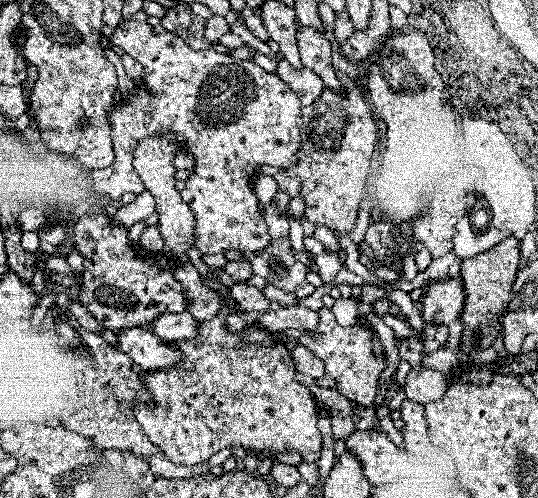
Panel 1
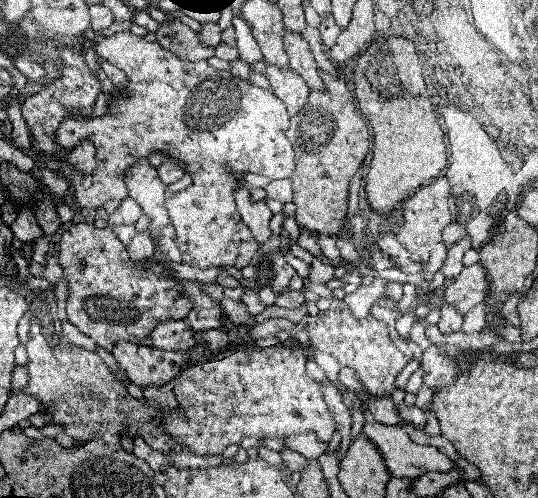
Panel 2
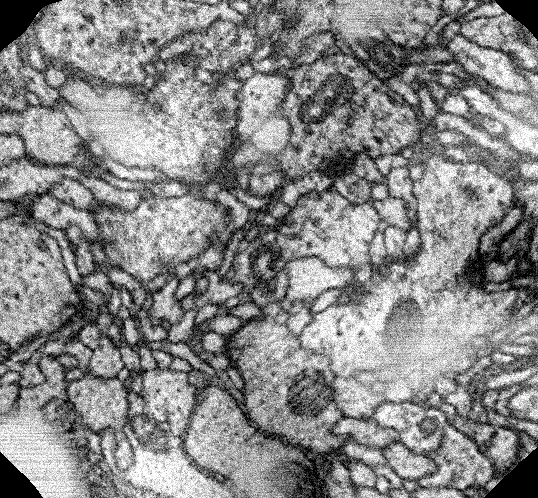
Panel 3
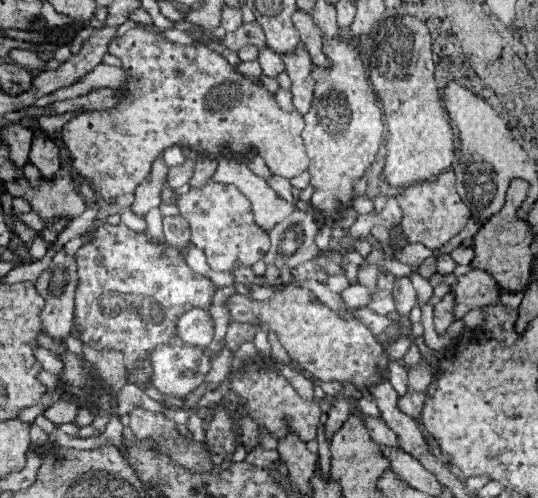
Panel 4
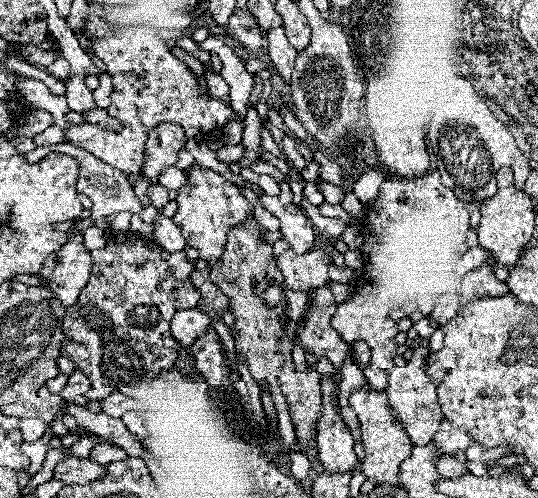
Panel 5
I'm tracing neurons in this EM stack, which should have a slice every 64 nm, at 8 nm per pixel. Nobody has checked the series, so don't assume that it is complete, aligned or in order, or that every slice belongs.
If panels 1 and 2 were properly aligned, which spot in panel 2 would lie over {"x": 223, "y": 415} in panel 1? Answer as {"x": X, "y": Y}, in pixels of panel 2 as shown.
{"x": 236, "y": 406}

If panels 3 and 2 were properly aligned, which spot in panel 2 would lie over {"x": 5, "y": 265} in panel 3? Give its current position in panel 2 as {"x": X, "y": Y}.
{"x": 489, "y": 427}

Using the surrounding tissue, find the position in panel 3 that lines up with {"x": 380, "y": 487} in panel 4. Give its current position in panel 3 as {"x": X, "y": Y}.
{"x": 20, "y": 146}

